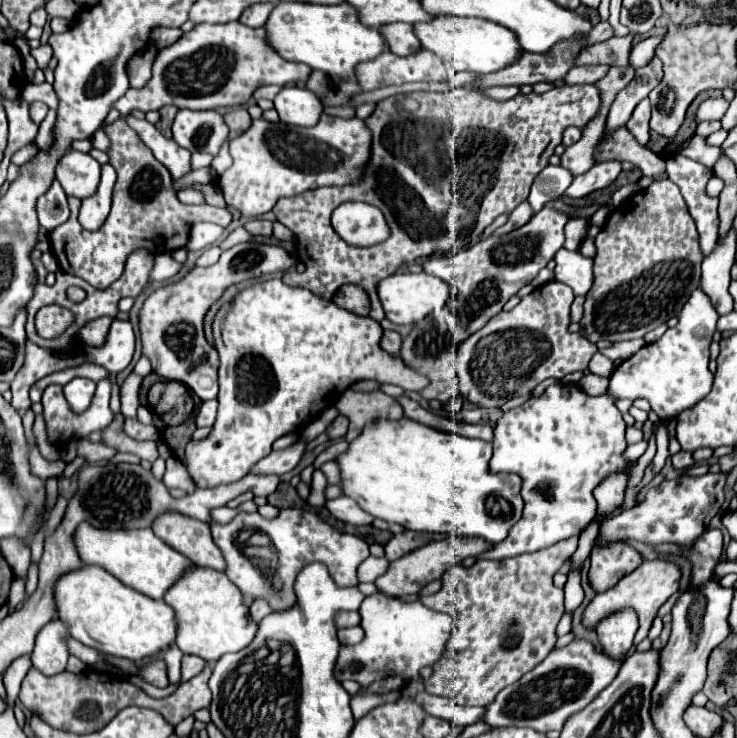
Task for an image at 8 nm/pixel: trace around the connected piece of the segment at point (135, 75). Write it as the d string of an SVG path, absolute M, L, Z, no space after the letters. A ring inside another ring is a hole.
M152 45L148 47L148 51L142 51L136 55L134 61L130 61L128 67L128 77L130 77L130 85L134 89L142 89L152 75L152 63L156 59L156 51L152 51Z

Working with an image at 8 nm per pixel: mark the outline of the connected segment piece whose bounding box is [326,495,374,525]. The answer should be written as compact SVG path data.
M346 495L332 499L332 501L326 501L326 507L336 519L340 519L344 523L370 525L374 521L374 517L370 517L370 513L366 513L358 503L354 503L354 499L350 499Z

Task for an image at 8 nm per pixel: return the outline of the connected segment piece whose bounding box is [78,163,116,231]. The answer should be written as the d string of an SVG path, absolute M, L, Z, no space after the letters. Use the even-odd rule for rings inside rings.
M102 165L102 179L98 185L98 191L86 199L82 199L78 221L84 229L96 231L110 213L110 201L112 201L112 189L116 183L116 171L112 165Z

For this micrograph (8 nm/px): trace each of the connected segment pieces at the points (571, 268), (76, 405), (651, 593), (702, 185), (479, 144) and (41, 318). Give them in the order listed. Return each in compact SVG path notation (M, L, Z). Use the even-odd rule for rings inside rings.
M560 249L558 255L554 257L556 261L556 281L566 283L568 287L572 287L572 291L576 295L586 295L592 287L592 259L584 257L582 253L572 253L568 249Z
M82 377L72 379L70 385L64 385L64 397L68 399L68 405L74 413L84 413L94 397L94 381Z
M644 561L636 571L628 573L614 587L610 587L604 593L598 593L590 601L590 605L582 613L582 625L586 629L596 629L596 625L602 619L606 619L608 615L622 611L622 609L634 609L636 615L638 615L638 621L640 621L640 627L638 627L638 633L636 633L636 639L634 639L634 643L638 645L642 639L646 639L648 629L650 629L658 609L666 603L666 599L670 595L674 595L678 591L678 581L680 581L680 569L676 565L672 565L668 561Z
M674 155L666 159L668 177L680 187L688 211L696 221L700 233L702 253L708 255L714 249L714 239L718 239L718 197L706 193L706 185L712 179L710 167L696 163L684 155Z
M564 85L564 87L554 87L542 95L518 93L508 101L496 101L480 91L468 91L468 89L450 89L446 93L418 91L418 93L396 95L378 101L376 111L366 119L366 125L372 131L372 147L370 147L370 159L366 163L366 171L362 171L360 181L342 187L318 187L290 199L280 199L274 205L272 211L276 219L298 237L296 239L298 257L306 265L302 273L298 271L284 273L282 281L286 285L312 289L316 295L326 299L330 299L340 285L346 283L360 285L368 291L372 301L370 317L382 321L384 309L378 299L378 283L394 275L402 265L412 263L420 257L428 257L442 251L448 253L452 249L474 245L480 233L500 213L510 213L514 207L518 207L522 201L528 199L530 185L536 179L536 175L548 165L548 159L552 157L556 145L560 145L562 131L568 125L584 127L590 119L598 115L600 103L602 103L600 91L594 85L578 85L578 87ZM414 119L434 121L440 125L444 137L442 143L444 151L428 151L428 147L422 147L422 139L410 139L408 123ZM346 201L364 201L376 205L386 217L386 223L390 227L390 237L370 247L348 245L330 225L332 211Z
M59 305L44 306L36 313L36 331L44 339L56 339L74 322L74 315Z

